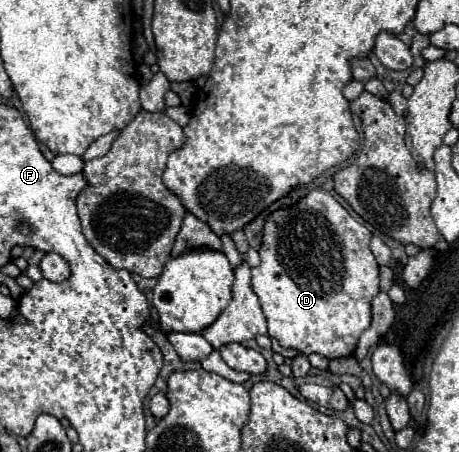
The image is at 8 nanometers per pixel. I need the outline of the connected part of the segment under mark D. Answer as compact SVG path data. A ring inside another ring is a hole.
M316 188L312 190L308 196L304 196L298 204L290 206L290 208L282 208L282 210L276 210L272 212L268 218L266 218L266 224L264 224L264 238L262 238L262 246L260 246L260 266L252 268L252 290L254 294L258 296L260 300L260 306L262 306L262 312L266 316L266 322L268 322L268 334L272 338L276 338L280 342L282 348L292 348L292 350L298 350L302 354L320 354L324 358L346 358L346 356L352 356L354 350L356 350L356 344L358 344L358 338L360 334L370 328L370 304L372 304L372 298L380 292L378 284L380 284L380 270L378 270L378 262L374 258L374 254L370 252L370 230L364 228L362 224L358 224L350 214L348 210L344 210L340 206L338 200L334 200L326 190L322 188Z

